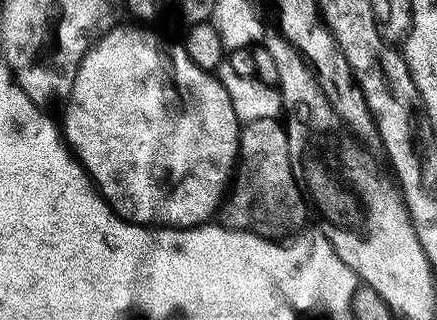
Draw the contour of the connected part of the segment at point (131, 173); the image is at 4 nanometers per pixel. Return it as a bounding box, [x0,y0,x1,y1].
[62,27,242,229]

